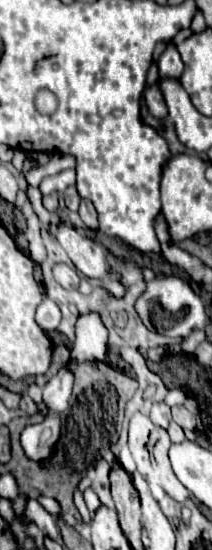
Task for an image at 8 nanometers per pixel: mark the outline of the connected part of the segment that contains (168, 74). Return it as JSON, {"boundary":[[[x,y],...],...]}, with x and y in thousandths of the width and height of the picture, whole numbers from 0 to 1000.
{"boundary":[[[797,80],[788,91],[759,98],[759,105],[741,109],[741,120],[750,120],[750,135],[769,145],[797,145],[797,142],[844,145],[844,138],[863,131],[863,113],[816,80]]]}

